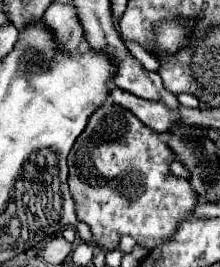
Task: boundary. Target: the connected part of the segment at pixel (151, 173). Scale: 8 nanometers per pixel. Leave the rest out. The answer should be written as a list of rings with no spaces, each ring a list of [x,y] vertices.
[[[105,103],[93,113],[89,119],[85,133],[75,141],[67,163],[69,163],[69,191],[75,201],[77,219],[87,223],[93,235],[93,243],[101,249],[117,249],[121,235],[131,235],[139,245],[153,249],[165,243],[181,221],[191,215],[193,205],[197,203],[197,195],[185,179],[171,175],[169,165],[173,163],[173,153],[169,153],[169,145],[165,145],[153,129],[145,127],[133,113],[121,111],[115,103]]]

